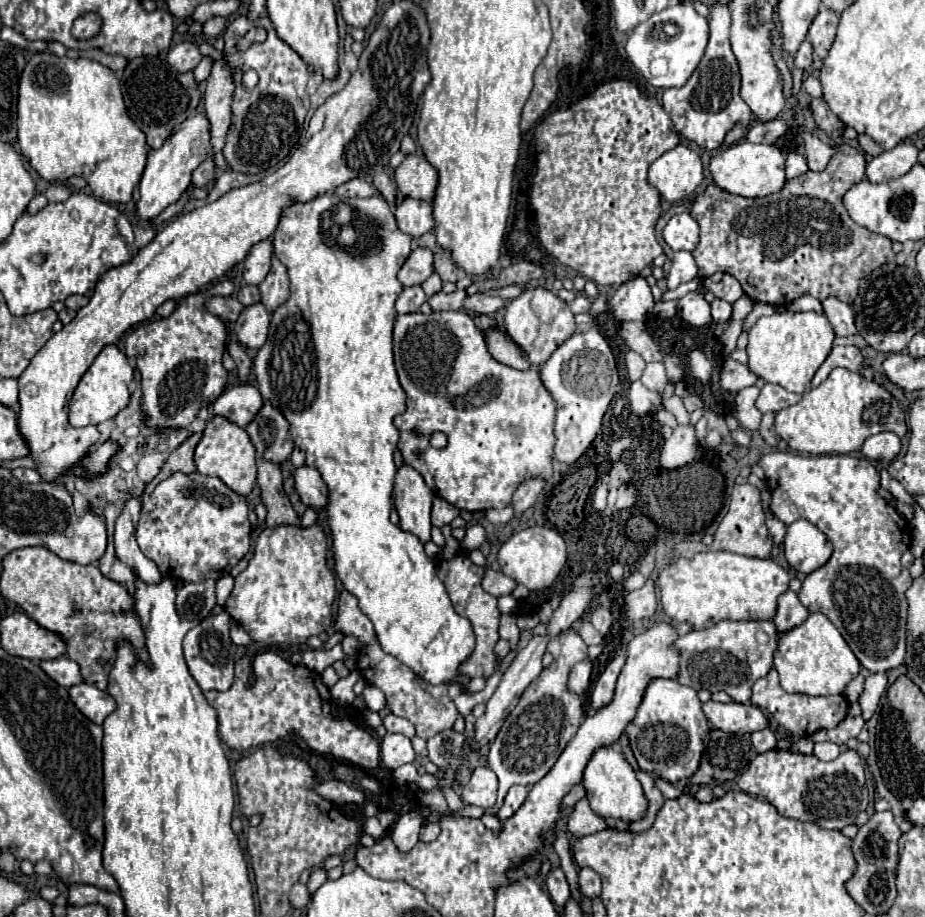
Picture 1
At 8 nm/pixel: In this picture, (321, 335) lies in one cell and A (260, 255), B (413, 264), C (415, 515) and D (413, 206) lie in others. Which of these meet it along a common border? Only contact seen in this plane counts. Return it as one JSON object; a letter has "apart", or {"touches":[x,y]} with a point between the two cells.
{"A":{"touches":[272,246]},"B":{"touches":[400,268]},"C":{"touches":[411,534]},"D":{"touches":[399,228]}}

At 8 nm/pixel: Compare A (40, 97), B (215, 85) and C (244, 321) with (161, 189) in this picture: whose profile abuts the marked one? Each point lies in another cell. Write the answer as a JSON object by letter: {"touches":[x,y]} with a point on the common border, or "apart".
{"A":{"touches":[142,172]},"B":{"touches":[209,133]},"C":"apart"}

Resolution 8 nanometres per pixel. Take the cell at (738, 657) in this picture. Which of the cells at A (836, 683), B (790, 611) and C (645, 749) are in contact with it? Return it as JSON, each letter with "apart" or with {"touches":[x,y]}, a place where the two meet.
{"A":{"touches":[774,650]},"B":{"touches":[775,626]},"C":{"touches":[687,686]}}

